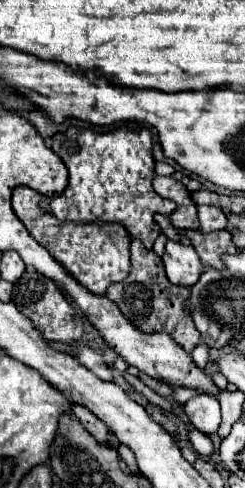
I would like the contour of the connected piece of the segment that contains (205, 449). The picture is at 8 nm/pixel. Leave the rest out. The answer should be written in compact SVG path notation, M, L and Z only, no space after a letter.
M194 426L189 429L189 440L196 452L203 456L209 456L213 453L213 444L208 436L198 431Z

